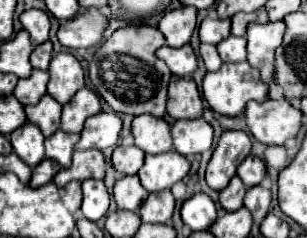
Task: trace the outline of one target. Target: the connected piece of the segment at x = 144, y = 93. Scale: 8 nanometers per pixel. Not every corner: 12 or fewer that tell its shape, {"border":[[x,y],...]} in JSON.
{"border":[[116,30],[90,60],[90,82],[120,114],[166,114],[166,40]]}

